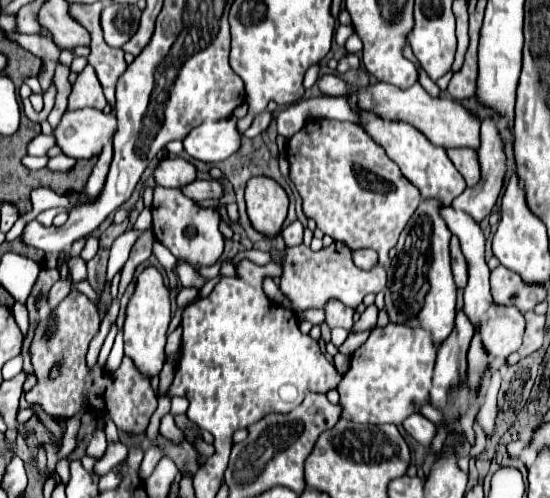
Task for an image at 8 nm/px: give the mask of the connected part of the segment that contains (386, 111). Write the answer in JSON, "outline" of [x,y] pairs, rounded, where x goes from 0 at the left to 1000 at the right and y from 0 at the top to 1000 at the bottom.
{"outline":[[[595,149],[595,153],[580,157],[576,169],[580,169],[580,177],[591,193],[645,193],[653,201],[656,217],[675,221],[675,225],[689,229],[693,237],[747,245],[758,261],[765,261],[795,293],[805,293],[805,297],[842,297],[842,293],[849,293],[849,297],[860,297],[860,301],[871,297],[871,249],[875,249],[871,233],[864,233],[842,209],[835,209],[820,197],[784,193],[762,165],[751,169],[747,177],[740,177],[740,181],[725,181],[722,173],[685,165],[685,169],[675,169],[671,177],[664,177],[664,181],[660,177],[642,177],[642,189],[635,189],[638,177],[616,153],[605,153],[605,149]]]}

